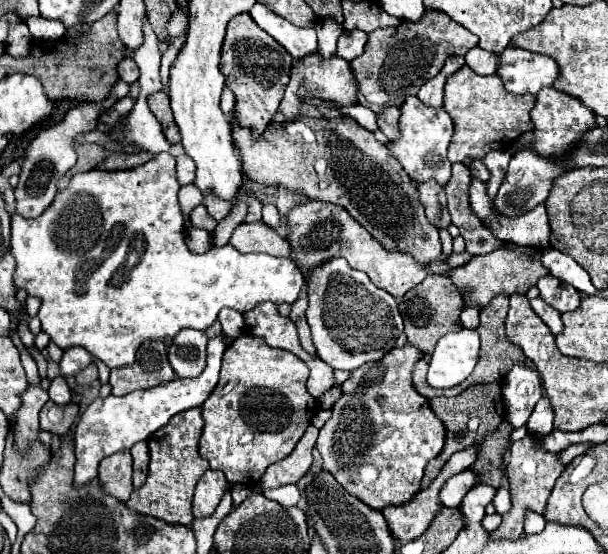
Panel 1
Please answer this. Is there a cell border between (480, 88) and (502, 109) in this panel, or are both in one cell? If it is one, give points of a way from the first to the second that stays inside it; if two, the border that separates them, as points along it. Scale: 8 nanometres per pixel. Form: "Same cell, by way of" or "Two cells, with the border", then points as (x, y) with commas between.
Same cell, by way of (492, 104)

